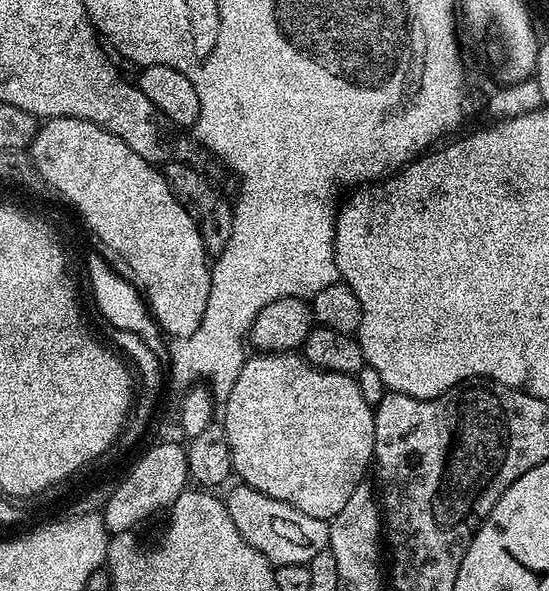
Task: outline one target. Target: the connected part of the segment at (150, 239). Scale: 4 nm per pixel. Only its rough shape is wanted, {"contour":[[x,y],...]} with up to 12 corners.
{"contour":[[88,120],[29,155],[160,329],[189,338],[211,269],[166,175]]}

